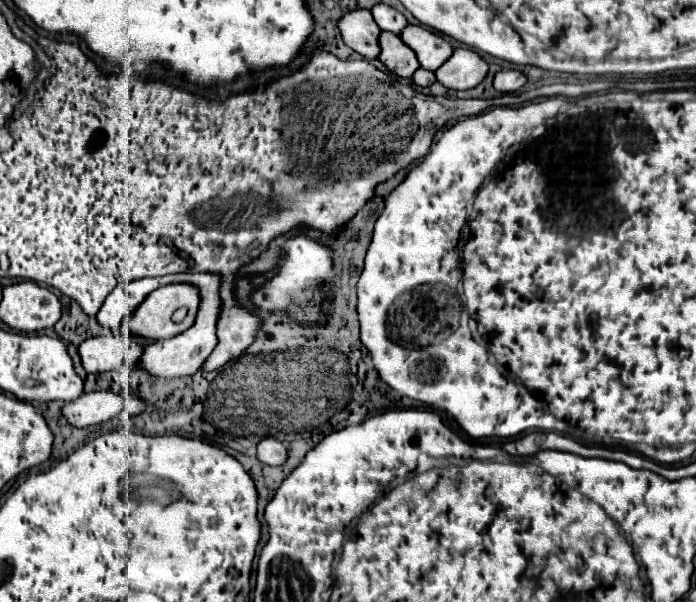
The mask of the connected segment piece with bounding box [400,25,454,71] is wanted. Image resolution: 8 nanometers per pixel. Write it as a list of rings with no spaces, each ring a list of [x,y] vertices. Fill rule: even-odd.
[[[408,25],[400,37],[416,53],[420,65],[428,71],[436,71],[454,51],[446,39],[420,25]]]

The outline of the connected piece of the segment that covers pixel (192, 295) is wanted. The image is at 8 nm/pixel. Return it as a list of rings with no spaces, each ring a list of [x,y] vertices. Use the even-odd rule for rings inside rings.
[[[176,283],[176,285],[166,285],[166,287],[160,287],[156,291],[152,291],[144,303],[136,309],[136,313],[132,313],[126,321],[126,327],[130,327],[136,335],[142,335],[142,337],[150,337],[150,339],[170,339],[182,331],[186,331],[188,327],[194,325],[196,321],[196,313],[198,313],[198,303],[200,303],[200,293],[198,293],[198,287],[190,285],[190,283]],[[180,307],[186,307],[188,309],[188,315],[182,323],[174,323],[172,321],[172,313]]]

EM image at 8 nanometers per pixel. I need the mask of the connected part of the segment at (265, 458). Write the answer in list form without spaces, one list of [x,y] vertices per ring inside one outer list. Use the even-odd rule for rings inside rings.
[[[262,439],[258,443],[258,459],[264,465],[284,465],[288,459],[288,447],[276,439]]]

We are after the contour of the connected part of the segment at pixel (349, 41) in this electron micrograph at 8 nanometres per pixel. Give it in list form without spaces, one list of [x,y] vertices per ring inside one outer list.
[[[360,9],[356,13],[348,13],[348,15],[344,15],[344,19],[340,19],[338,27],[340,27],[344,43],[350,49],[354,49],[356,53],[360,53],[366,59],[378,57],[380,29],[378,29],[370,11]]]

